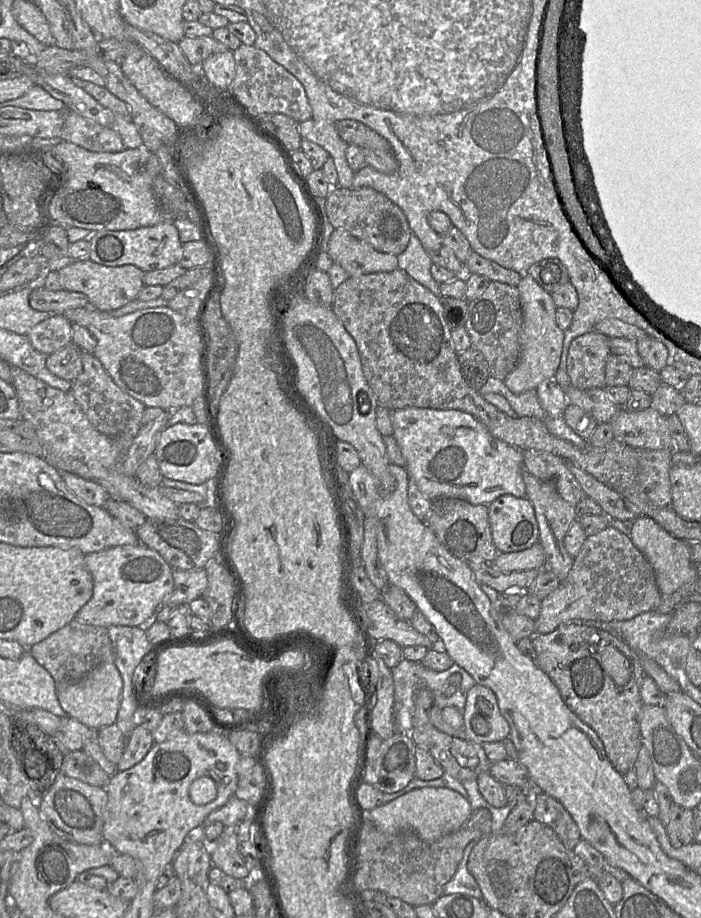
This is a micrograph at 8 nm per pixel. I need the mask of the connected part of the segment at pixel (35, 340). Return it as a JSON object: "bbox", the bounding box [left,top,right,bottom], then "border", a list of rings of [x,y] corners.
{"bbox":[27,315,72,355],"border":[[[52,315],[35,325],[27,336],[37,351],[50,355],[72,343],[71,326],[62,315]]]}

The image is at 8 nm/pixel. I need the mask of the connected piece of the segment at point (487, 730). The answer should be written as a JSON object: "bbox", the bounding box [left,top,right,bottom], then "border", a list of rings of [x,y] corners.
{"bbox":[463,683,510,742],"border":[[[476,683],[467,694],[463,730],[474,742],[505,741],[510,735],[510,726],[500,712],[496,695],[483,685]]]}

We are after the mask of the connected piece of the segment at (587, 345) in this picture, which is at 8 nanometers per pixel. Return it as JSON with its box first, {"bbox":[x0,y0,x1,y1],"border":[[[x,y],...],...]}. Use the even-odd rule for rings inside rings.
{"bbox":[567,330,610,389],"border":[[[595,330],[576,337],[567,356],[571,385],[578,389],[605,388],[605,369],[610,355],[609,337]]]}

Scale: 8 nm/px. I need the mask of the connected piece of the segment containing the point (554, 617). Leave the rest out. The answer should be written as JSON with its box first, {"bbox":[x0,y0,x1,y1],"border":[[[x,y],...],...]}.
{"bbox":[535,524,661,634],"border":[[[610,524],[595,535],[588,536],[567,577],[551,594],[540,601],[541,610],[535,624],[535,634],[549,634],[569,622],[601,622],[630,620],[639,614],[656,610],[661,592],[654,571],[644,555],[633,544],[630,536]]]}

